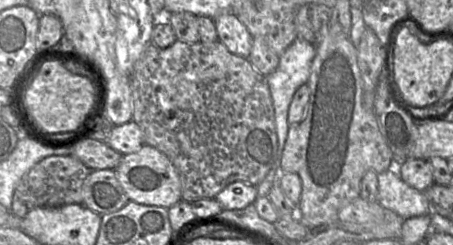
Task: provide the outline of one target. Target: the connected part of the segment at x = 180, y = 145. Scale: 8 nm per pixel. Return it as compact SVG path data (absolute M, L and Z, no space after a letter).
M177 40L165 49L158 48L149 42L133 65L129 76L129 86L132 97L132 120L143 132L143 144L155 147L171 160L181 178L183 201L215 198L219 192L235 181L256 186L270 171L279 169L281 152L275 127L274 106L265 75L257 71L247 58L231 53L220 41L185 43Z

